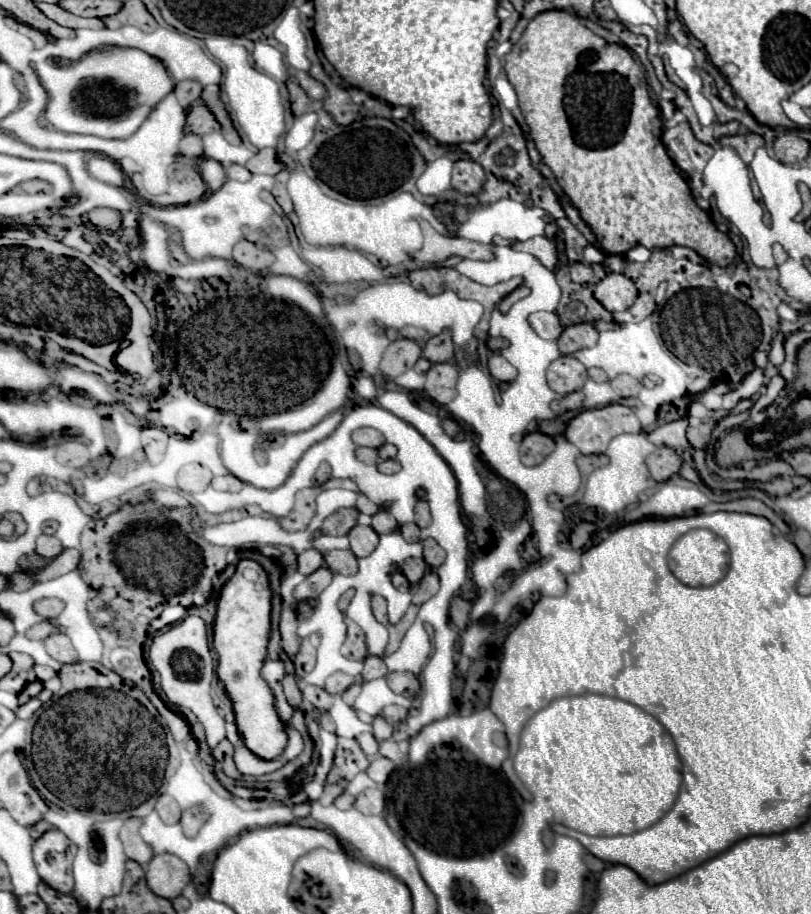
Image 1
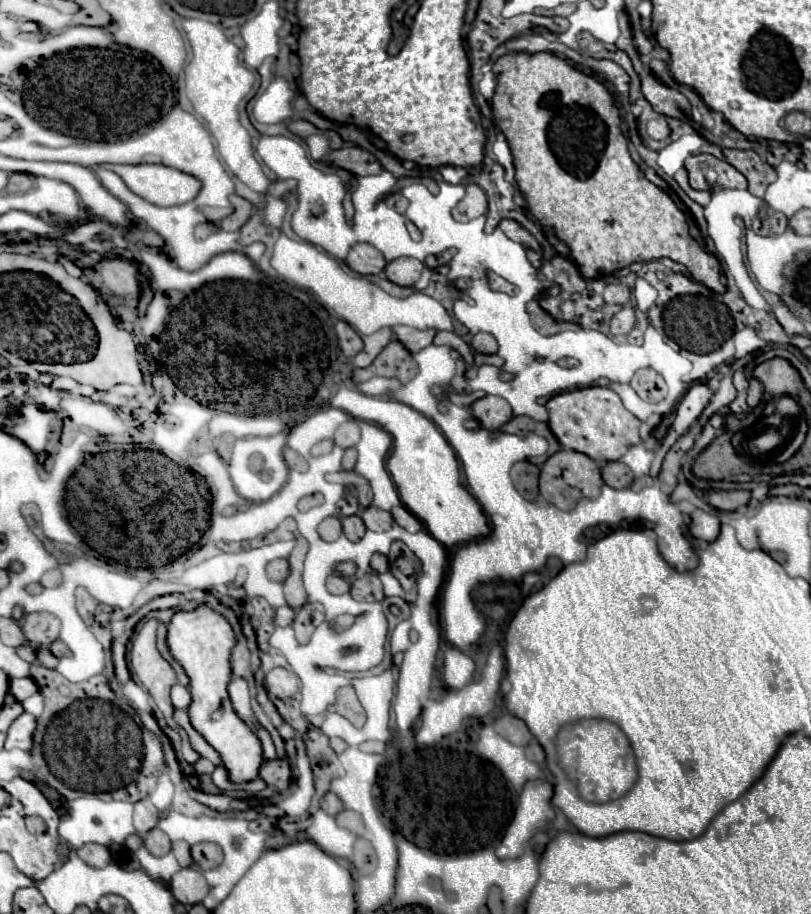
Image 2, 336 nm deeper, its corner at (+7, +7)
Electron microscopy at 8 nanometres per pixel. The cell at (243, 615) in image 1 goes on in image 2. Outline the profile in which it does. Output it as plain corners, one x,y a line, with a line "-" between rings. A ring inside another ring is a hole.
204,603
192,611
176,611
168,625
168,647
190,677
190,723
220,753
230,779
234,783
244,783
258,779
264,757
260,739
250,729
250,725
236,715
228,697
228,683
232,675
230,653
234,645
236,637
228,619

